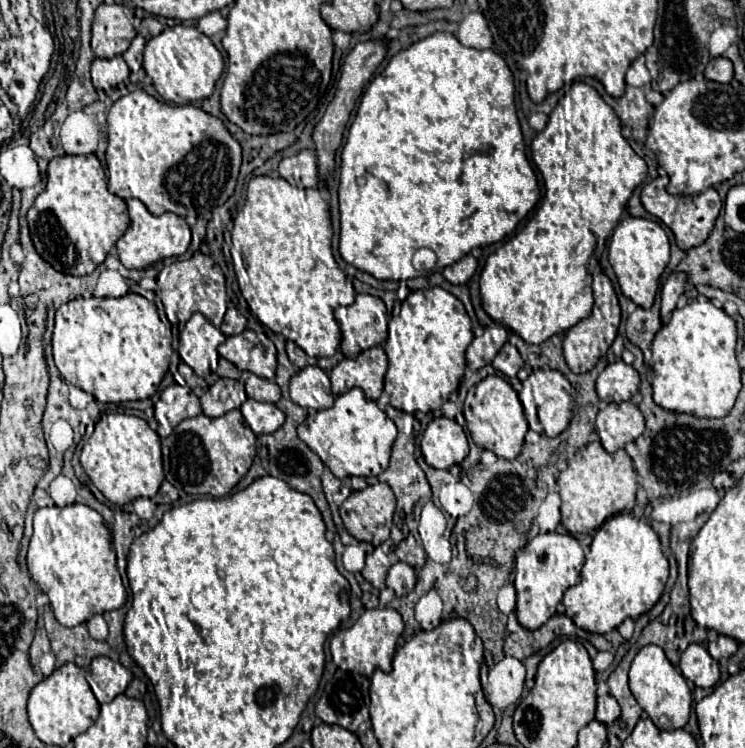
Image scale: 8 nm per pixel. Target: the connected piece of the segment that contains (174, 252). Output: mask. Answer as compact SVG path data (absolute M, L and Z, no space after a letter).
M129 198L127 200L127 210L129 210L131 224L129 224L127 232L115 244L117 256L119 256L119 260L121 260L121 264L125 268L139 270L139 268L155 264L161 258L179 256L179 254L183 254L189 248L191 230L189 230L189 226L185 224L185 220L181 216L175 216L171 212L161 214L161 216L153 216L145 208L145 204L141 200L137 200L137 198Z

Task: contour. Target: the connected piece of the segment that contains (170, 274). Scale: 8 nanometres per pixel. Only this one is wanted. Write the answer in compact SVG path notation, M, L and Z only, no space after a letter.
M195 252L189 260L173 262L160 271L156 282L161 291L161 302L165 306L165 314L173 326L183 328L183 322L187 322L193 312L201 312L203 316L207 316L207 320L213 326L221 324L229 304L225 294L225 276L219 264L213 262L209 256Z

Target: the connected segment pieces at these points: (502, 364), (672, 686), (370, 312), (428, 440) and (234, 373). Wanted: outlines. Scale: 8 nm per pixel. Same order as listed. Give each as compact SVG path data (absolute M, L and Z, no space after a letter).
M507 342L507 344L499 350L499 354L495 356L495 360L493 360L491 364L493 364L493 368L495 368L497 372L505 374L507 378L513 378L513 376L517 376L517 370L523 368L523 358L521 358L521 354L517 352L517 348Z
M655 644L643 646L639 654L633 658L629 668L629 688L639 706L649 714L649 718L657 728L671 732L687 724L691 714L691 698L693 698L691 690L681 672L667 660L665 652L659 646Z
M357 294L351 306L335 310L335 318L343 332L341 352L355 356L367 348L379 346L387 338L387 310L381 298Z
M439 416L429 422L419 446L427 464L443 470L453 464L461 464L469 452L463 428L455 420L445 416Z
M220 357L216 373L219 377L230 378L238 380L241 378L241 370L235 366L235 364L225 360L225 358Z

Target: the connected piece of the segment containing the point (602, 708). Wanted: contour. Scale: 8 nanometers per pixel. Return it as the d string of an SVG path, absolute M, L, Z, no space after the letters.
M605 694L605 696L599 696L597 698L597 714L595 718L603 724L613 724L621 714L621 708L619 708L619 702L611 696L611 694Z

